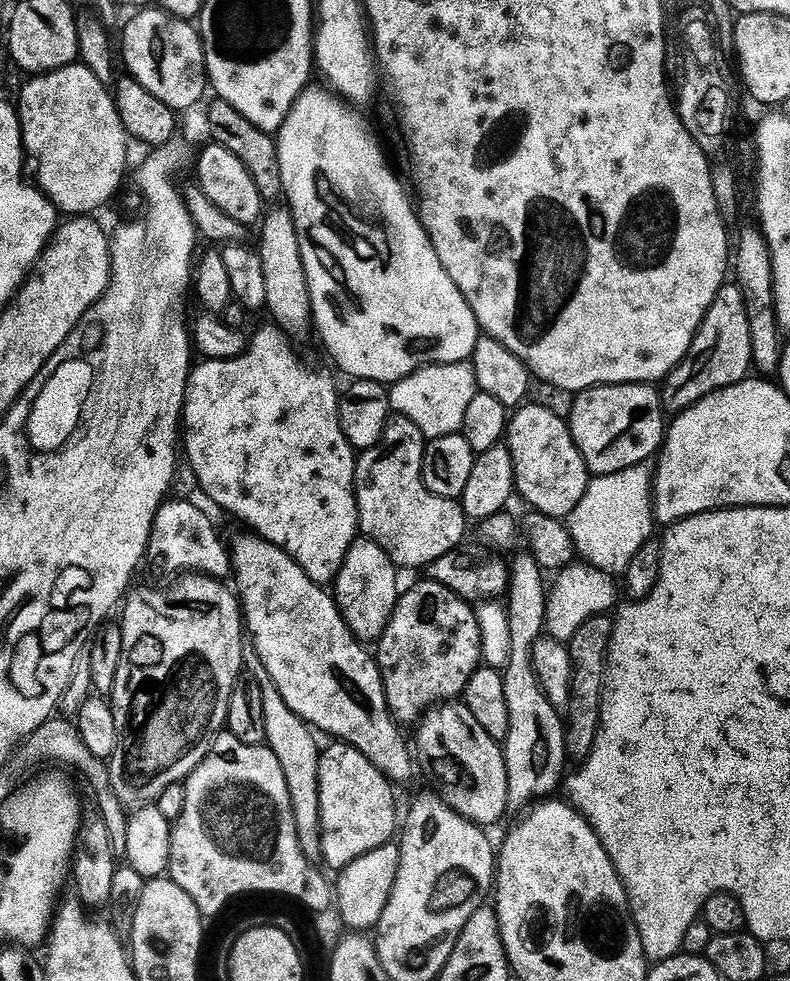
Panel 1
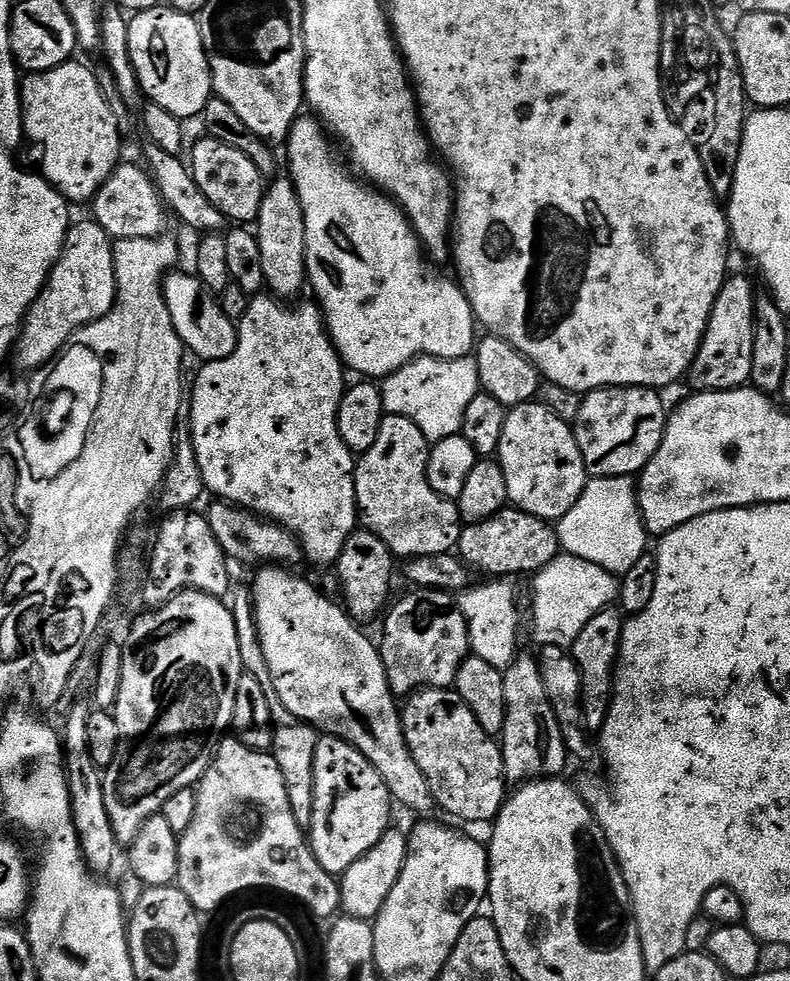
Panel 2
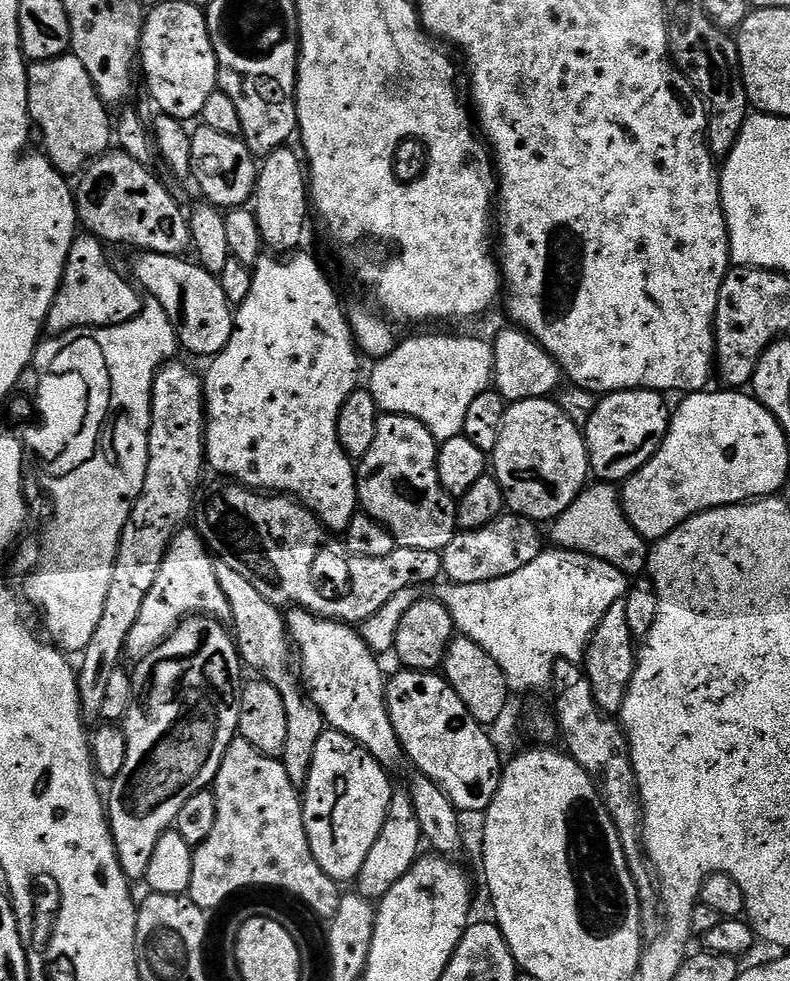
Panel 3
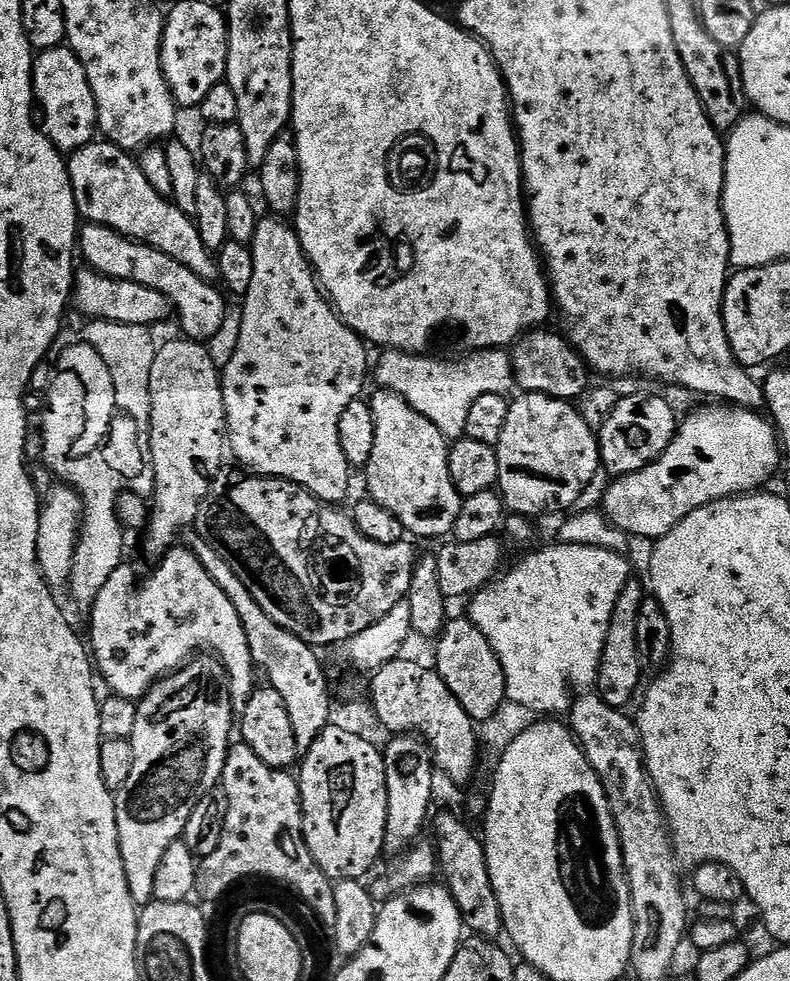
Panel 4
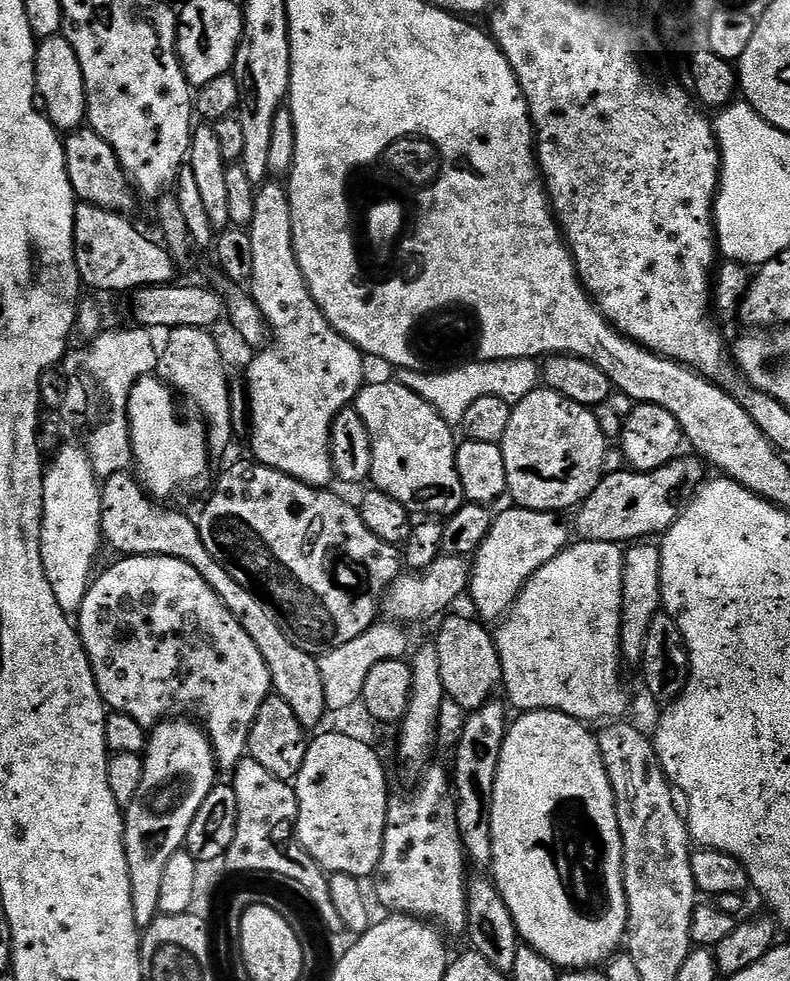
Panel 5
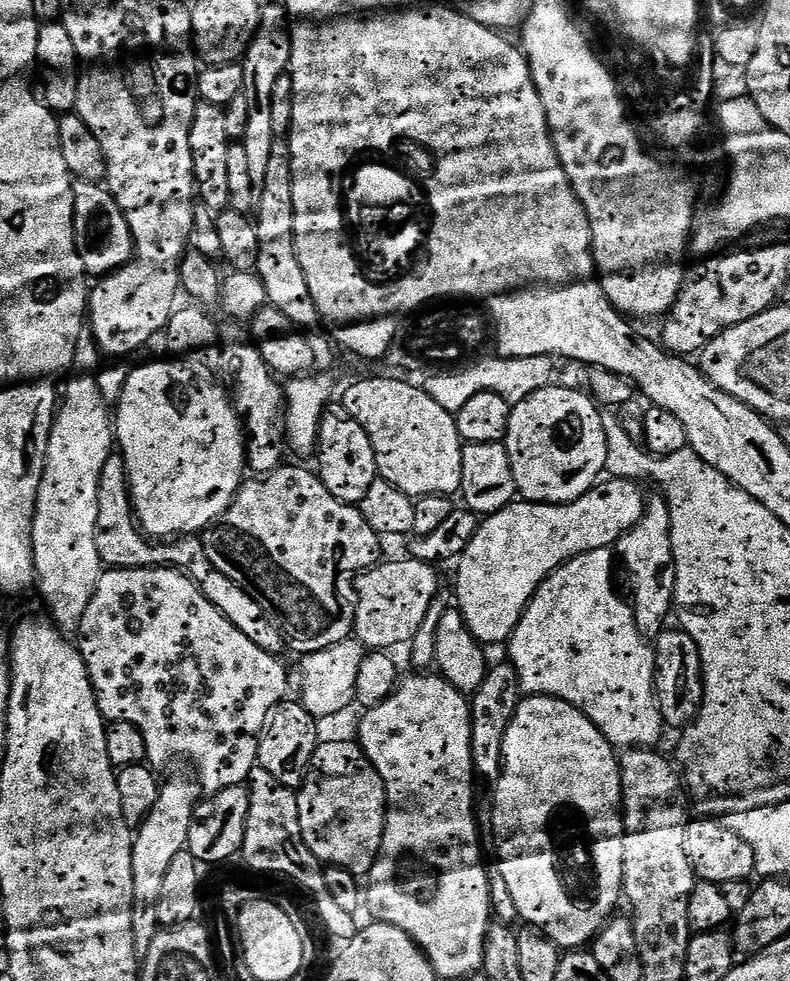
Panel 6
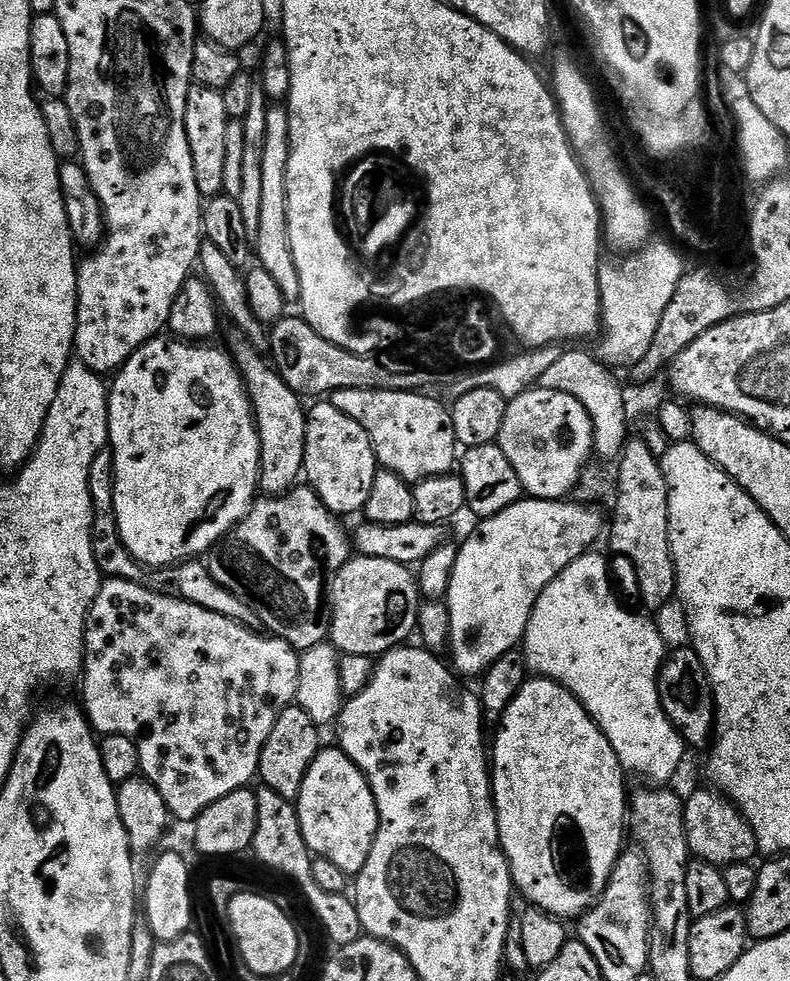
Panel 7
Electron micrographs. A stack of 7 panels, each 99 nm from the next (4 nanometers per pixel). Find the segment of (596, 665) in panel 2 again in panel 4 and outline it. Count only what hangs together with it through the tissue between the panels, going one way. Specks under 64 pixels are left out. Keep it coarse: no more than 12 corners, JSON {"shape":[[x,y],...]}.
{"shape":[[629,579],[614,602],[594,685],[621,710],[641,691],[638,610],[645,585]]}

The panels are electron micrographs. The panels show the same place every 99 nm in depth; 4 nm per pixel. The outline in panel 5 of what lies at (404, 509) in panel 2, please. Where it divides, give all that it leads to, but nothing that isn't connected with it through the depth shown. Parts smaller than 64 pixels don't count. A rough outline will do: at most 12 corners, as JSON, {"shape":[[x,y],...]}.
{"shape":[[414,390],[354,401],[370,484],[424,518],[466,499],[456,438]]}

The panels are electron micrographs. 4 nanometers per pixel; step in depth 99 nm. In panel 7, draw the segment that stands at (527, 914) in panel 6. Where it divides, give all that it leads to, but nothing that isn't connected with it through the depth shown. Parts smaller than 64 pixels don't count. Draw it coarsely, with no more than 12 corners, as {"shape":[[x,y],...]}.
{"shape":[[558,682],[498,721],[492,798],[512,883],[565,922],[599,900],[630,796]]}

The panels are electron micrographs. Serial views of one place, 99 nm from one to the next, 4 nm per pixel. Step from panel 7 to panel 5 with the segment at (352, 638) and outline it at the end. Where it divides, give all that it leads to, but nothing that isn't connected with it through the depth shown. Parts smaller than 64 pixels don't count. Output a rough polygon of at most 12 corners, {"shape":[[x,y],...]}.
{"shape":[[441,554],[402,574],[382,601],[404,626],[446,611],[468,591],[465,557]]}

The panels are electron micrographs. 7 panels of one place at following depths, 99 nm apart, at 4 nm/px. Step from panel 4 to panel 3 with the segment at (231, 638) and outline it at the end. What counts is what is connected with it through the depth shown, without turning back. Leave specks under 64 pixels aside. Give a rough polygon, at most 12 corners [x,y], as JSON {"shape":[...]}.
{"shape":[[195,527],[176,533],[130,630],[133,661],[190,616],[231,621]]}

